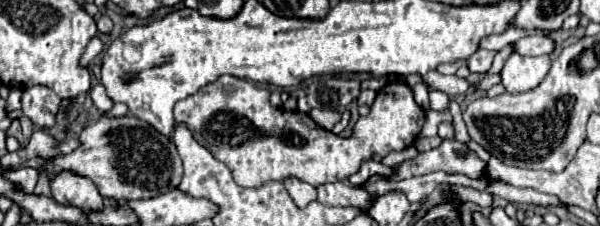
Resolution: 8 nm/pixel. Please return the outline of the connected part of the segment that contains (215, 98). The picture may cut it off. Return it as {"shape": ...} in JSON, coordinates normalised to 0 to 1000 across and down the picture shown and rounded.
{"shape":[[[365,336],[358,363],[338,381],[322,425],[298,442],[292,460],[292,549],[312,558],[325,619],[342,646],[365,717],[378,726],[392,779],[392,805],[405,832],[432,832],[445,805],[472,805],[478,788],[495,788],[502,805],[532,823],[542,805],[578,796],[585,770],[598,761],[602,726],[618,708],[625,664],[675,664],[688,637],[708,549],[708,487],[692,451],[685,389],[675,363],[652,363],[638,398],[632,398],[618,496],[608,522],[598,522],[588,558],[588,593],[572,611],[522,549],[515,522],[502,522],[498,496],[475,496],[468,478],[455,478],[448,460],[448,398],[418,372],[415,354],[392,345],[392,336]]]}

